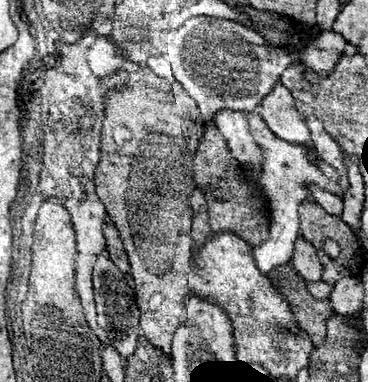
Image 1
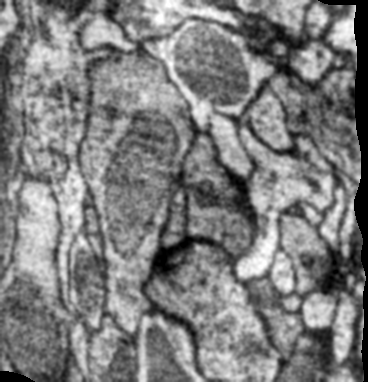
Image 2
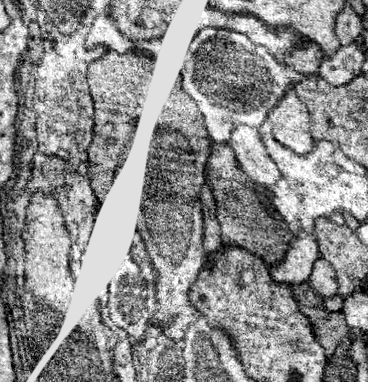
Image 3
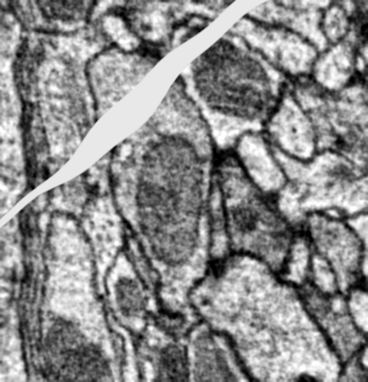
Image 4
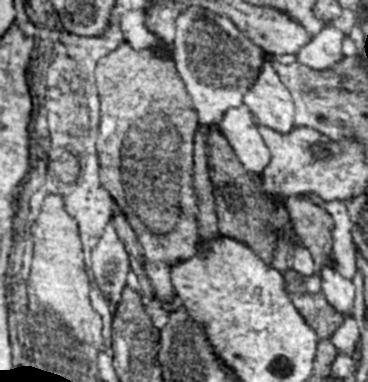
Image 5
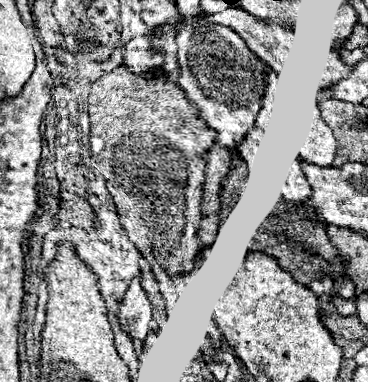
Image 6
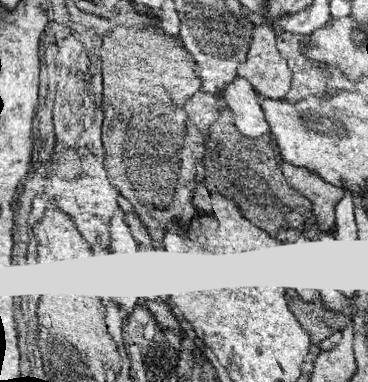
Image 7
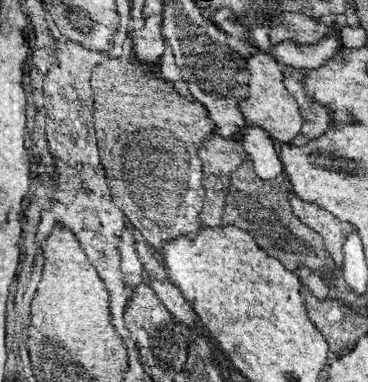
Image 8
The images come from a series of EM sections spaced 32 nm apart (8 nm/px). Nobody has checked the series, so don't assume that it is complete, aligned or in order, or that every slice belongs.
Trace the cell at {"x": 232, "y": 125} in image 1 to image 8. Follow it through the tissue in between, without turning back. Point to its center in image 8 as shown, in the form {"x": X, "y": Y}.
{"x": 263, "y": 153}

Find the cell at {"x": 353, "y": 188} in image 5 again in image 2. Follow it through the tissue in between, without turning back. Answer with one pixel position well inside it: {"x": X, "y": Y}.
{"x": 282, "y": 181}

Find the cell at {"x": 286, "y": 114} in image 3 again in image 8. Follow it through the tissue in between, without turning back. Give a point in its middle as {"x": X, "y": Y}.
{"x": 271, "y": 106}

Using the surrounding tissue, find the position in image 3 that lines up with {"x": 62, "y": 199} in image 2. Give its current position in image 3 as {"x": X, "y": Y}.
{"x": 67, "y": 208}

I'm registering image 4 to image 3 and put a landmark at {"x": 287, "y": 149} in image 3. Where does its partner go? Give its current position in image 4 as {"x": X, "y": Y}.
{"x": 291, "y": 158}

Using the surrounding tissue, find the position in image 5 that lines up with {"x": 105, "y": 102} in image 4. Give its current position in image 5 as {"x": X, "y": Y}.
{"x": 109, "y": 102}

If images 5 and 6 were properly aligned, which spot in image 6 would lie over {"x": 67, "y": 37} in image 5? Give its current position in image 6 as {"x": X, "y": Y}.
{"x": 70, "y": 61}

